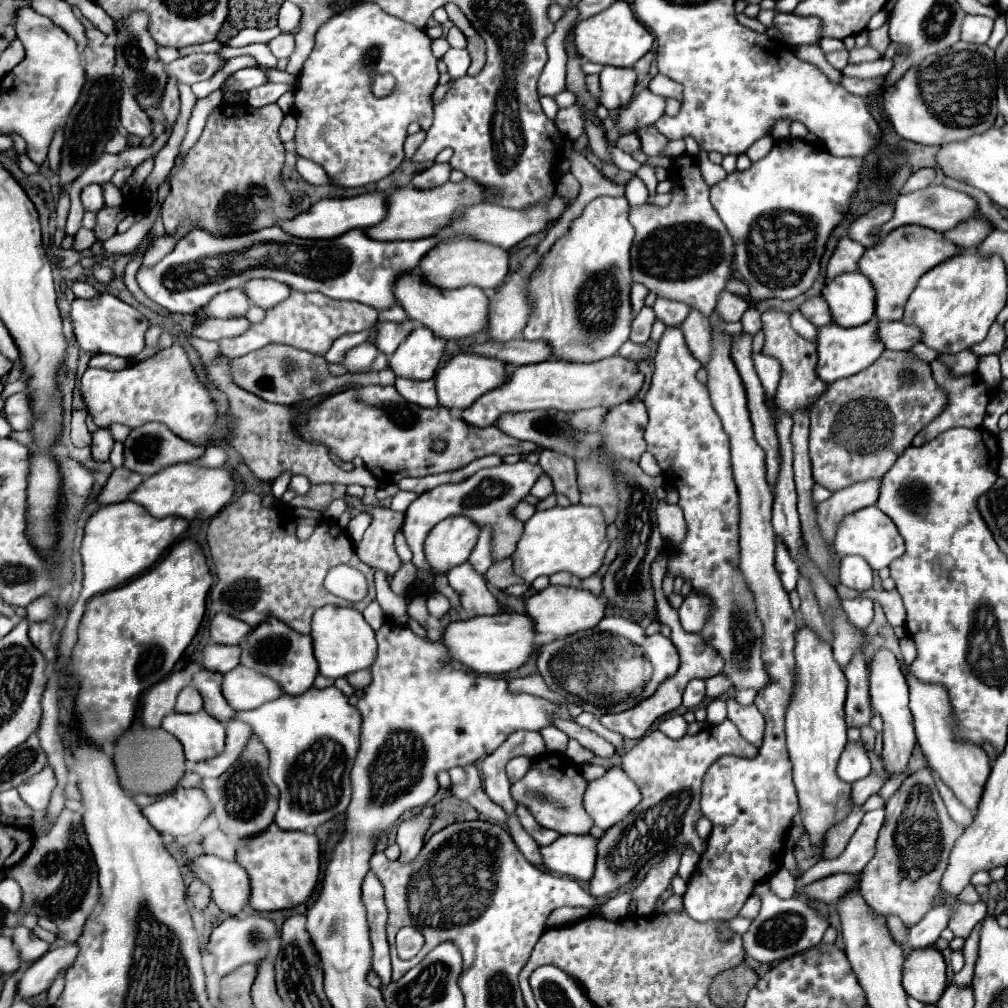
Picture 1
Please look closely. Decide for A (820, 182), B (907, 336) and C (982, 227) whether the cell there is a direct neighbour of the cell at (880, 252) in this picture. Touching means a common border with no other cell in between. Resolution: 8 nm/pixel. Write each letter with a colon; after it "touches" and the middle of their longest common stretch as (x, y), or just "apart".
A: apart
B: touches (889, 320)
C: touches (950, 241)

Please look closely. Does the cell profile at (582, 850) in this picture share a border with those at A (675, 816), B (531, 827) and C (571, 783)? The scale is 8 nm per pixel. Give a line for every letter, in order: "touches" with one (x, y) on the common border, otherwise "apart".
A: touches (595, 860)
B: touches (551, 842)
C: touches (574, 833)

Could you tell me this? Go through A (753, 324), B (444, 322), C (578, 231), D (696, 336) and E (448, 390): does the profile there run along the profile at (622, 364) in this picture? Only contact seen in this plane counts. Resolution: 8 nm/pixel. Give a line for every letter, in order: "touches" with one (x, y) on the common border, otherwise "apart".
A: apart
B: apart
C: touches (583, 362)
D: apart
E: touches (487, 391)

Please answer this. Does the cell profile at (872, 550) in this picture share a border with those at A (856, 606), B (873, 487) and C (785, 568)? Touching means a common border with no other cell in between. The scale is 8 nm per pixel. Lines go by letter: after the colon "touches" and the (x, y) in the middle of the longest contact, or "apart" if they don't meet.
A: apart
B: touches (846, 515)
C: apart

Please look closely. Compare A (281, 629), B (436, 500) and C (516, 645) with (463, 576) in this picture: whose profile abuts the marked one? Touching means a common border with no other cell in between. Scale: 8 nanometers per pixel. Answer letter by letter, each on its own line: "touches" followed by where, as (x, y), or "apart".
A: apart
B: apart
C: touches (486, 614)

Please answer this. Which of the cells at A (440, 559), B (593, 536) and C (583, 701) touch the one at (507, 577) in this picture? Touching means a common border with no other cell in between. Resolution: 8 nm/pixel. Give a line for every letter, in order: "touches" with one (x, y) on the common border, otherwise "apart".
A: apart
B: touches (513, 572)
C: apart

